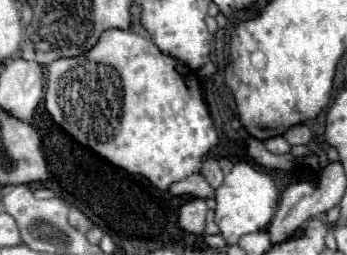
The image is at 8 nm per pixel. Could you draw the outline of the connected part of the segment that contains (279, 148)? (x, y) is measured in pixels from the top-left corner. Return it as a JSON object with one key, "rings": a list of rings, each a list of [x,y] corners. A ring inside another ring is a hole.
{"rings":[[[282,136],[270,138],[270,140],[266,140],[264,144],[266,144],[266,148],[268,148],[270,152],[274,152],[274,154],[286,154],[286,152],[290,152],[290,144],[288,144]]]}

